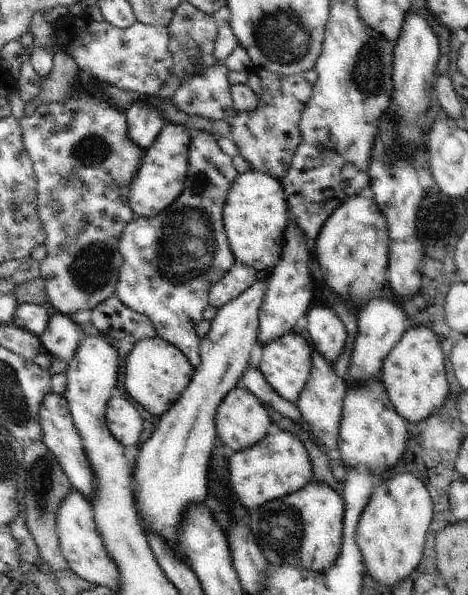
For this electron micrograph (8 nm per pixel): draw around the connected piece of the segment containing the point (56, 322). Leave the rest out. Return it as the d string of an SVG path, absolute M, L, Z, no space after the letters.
M52 310L48 325L39 337L42 347L51 353L54 359L68 363L74 357L82 339L78 327L80 325L66 314Z

